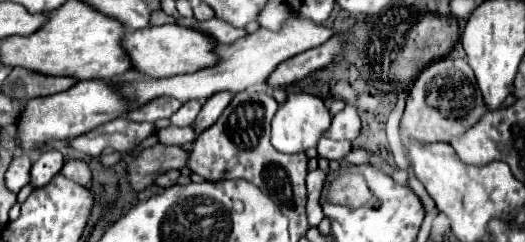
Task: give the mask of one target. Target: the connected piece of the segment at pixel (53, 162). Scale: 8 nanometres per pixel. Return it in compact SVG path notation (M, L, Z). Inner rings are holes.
M49 150L49 152L43 152L35 162L33 162L33 168L31 168L31 186L33 188L41 188L45 186L55 174L59 174L59 170L63 168L63 156L61 152L57 150Z

